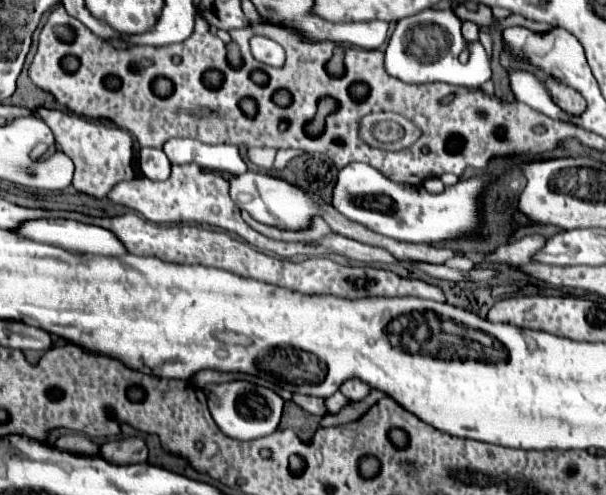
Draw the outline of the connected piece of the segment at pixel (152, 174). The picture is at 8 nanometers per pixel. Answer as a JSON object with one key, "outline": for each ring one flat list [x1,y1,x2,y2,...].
{"outline":[[145,148,145,158,141,158,141,172,149,180,167,180,171,176,171,162,163,150]]}

